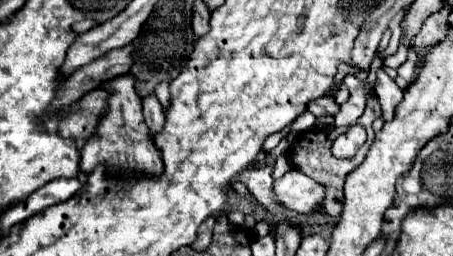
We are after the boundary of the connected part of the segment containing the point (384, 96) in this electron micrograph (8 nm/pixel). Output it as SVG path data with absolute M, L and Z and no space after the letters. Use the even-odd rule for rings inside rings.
M377 71L377 85L375 85L375 93L377 93L377 99L379 99L379 103L381 103L381 117L383 117L383 121L389 121L389 119L393 119L393 115L395 115L395 107L397 107L397 103L401 101L401 95L403 95L403 91L395 85L395 81L389 77L389 75L385 75L385 71Z

